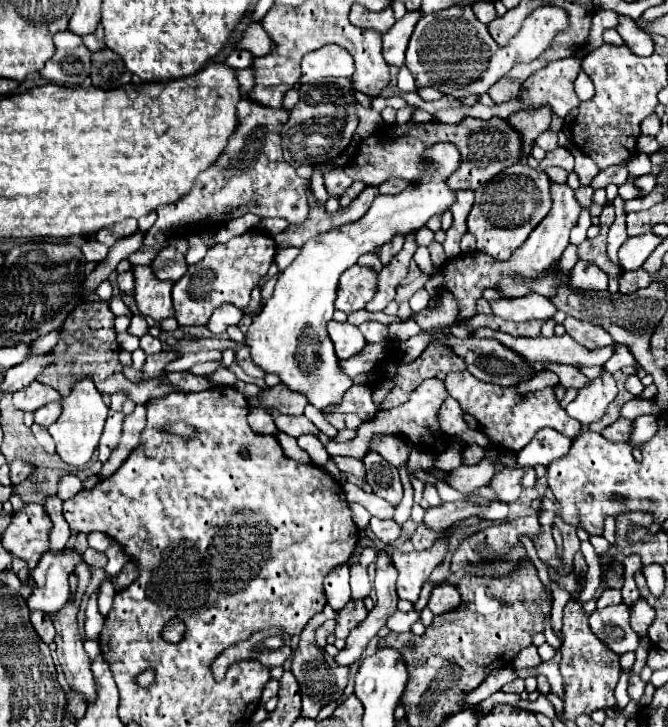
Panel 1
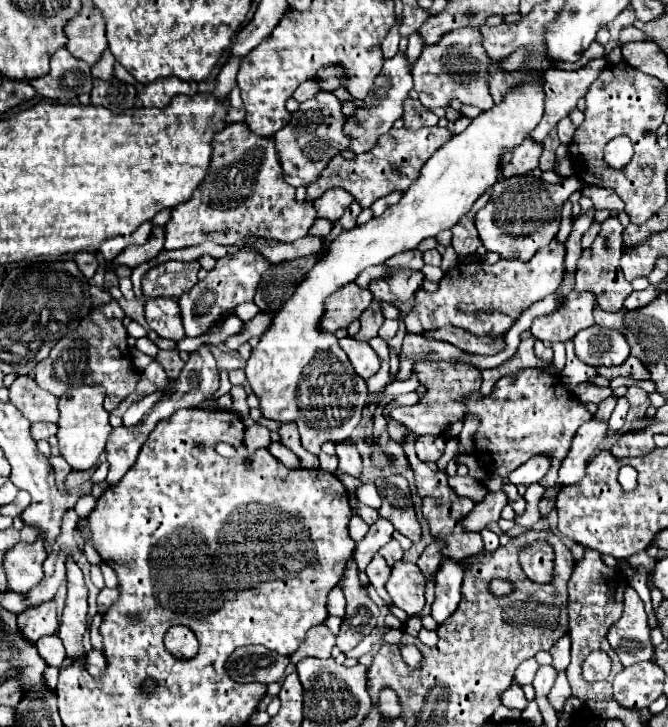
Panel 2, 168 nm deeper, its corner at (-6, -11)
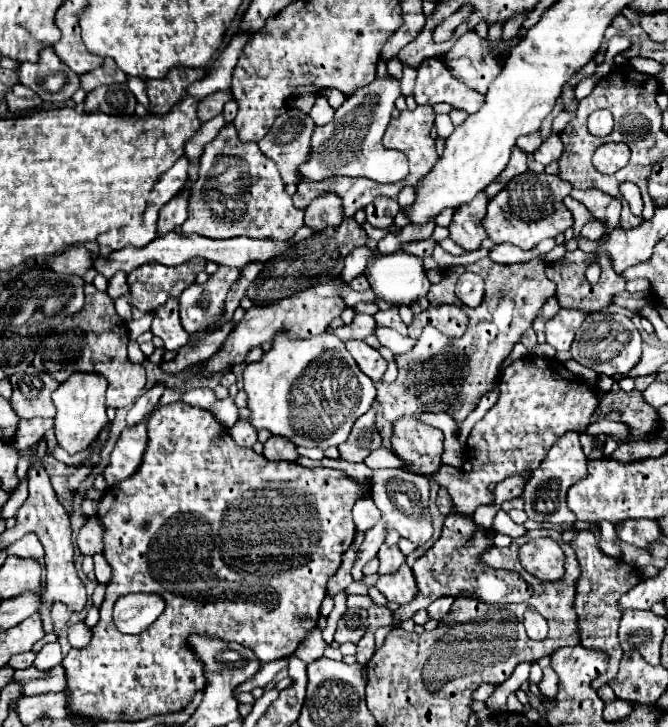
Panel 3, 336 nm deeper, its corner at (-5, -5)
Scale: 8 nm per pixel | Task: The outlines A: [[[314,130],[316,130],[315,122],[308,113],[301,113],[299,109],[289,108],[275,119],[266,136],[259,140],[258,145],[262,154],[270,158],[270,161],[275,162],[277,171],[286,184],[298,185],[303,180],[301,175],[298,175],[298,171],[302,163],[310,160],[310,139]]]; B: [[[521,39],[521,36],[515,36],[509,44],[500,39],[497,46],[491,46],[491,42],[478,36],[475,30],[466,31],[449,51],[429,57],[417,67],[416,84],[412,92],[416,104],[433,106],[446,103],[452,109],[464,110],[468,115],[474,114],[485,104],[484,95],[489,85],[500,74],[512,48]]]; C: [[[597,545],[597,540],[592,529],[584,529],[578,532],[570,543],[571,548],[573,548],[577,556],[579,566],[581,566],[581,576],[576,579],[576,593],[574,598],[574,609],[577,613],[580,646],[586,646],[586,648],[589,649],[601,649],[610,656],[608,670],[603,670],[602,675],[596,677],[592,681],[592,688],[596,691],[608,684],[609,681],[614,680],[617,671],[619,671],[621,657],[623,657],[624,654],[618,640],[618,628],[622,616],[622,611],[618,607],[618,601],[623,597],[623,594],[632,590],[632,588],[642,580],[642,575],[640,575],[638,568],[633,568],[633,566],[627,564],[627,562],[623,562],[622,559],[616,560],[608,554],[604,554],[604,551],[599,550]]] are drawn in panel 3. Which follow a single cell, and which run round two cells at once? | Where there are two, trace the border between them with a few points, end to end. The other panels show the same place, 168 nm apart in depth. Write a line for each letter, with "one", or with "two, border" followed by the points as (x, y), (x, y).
A: one
B: two, border (443, 54), (445, 65), (452, 75), (483, 95)
C: one

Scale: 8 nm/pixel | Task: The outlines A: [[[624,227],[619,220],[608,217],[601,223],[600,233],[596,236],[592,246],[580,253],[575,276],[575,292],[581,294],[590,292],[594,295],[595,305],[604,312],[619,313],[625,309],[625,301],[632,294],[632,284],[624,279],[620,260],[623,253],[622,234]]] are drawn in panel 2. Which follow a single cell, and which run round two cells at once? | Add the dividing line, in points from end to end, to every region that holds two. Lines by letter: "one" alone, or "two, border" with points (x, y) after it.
A: one

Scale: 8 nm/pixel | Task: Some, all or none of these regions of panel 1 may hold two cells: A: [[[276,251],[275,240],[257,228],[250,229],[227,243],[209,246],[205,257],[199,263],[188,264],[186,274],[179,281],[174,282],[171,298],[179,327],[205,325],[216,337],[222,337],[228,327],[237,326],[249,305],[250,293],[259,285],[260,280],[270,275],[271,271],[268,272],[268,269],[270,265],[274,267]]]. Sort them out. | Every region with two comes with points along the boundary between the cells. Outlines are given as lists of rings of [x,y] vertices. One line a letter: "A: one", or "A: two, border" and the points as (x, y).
A: two, border (245, 311), (230, 303), (223, 303), (209, 316), (206, 325)

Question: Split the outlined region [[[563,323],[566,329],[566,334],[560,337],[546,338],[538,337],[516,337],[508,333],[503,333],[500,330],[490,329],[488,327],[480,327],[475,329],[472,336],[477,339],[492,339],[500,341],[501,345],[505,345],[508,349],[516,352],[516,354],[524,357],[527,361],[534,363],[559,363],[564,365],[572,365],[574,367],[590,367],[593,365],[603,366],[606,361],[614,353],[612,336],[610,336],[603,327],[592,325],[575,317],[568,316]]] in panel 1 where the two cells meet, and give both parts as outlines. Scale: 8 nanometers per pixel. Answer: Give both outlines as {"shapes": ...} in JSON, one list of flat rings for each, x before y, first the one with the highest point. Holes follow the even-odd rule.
{"shapes":[[[568,316,565,319,563,326,566,329,566,334,570,335,573,341,583,345,586,349,613,346,613,343,615,343,613,337,599,325,592,325,592,323,572,316]],[[480,327,475,329,472,336,477,339,492,339,500,341,501,345,505,345,508,349,516,352,516,354,524,357,527,361,534,363,559,363,564,365,572,365,574,367,590,367,593,365,603,366,606,361,614,353,613,346,600,347,596,349,586,349,583,345,573,341,570,335,564,334,560,337,554,335,554,337,546,338,542,336,538,337,516,337,508,333,503,333,500,330,490,329,488,327]]]}

